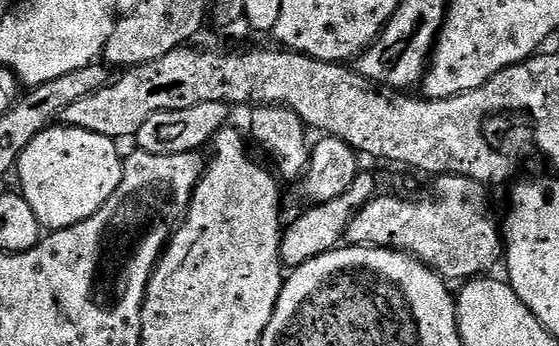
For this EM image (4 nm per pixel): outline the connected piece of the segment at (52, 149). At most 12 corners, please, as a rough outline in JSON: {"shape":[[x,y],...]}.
{"shape":[[47,128],[18,188],[45,229],[90,218],[118,190],[117,141]]}

